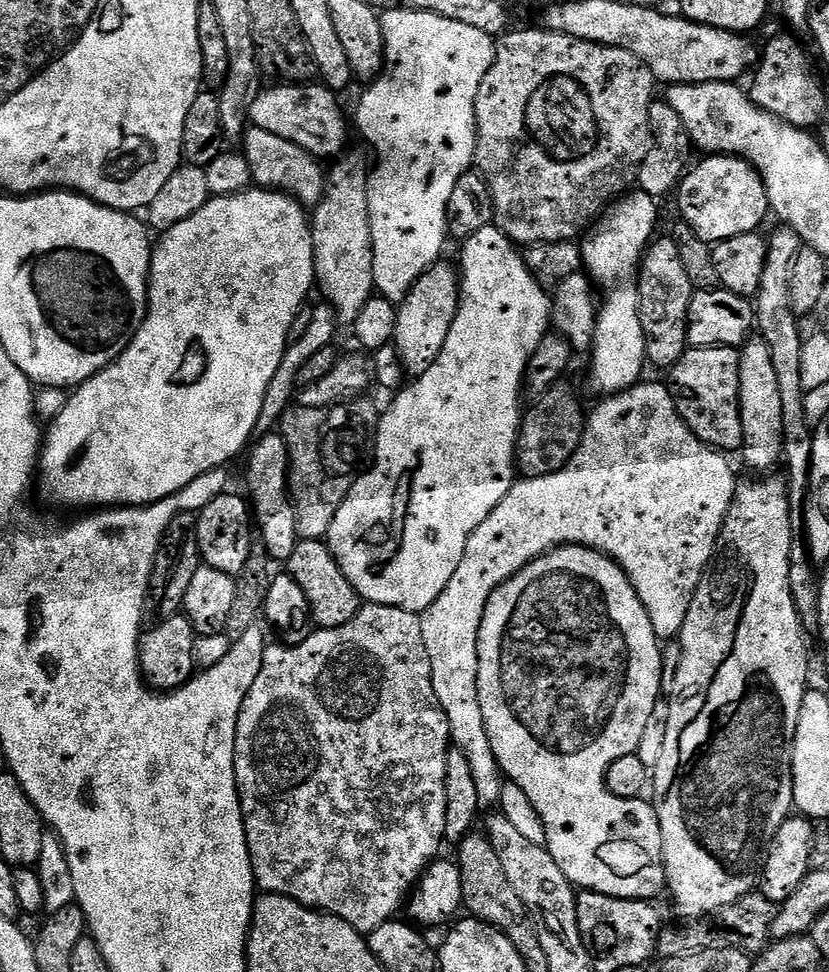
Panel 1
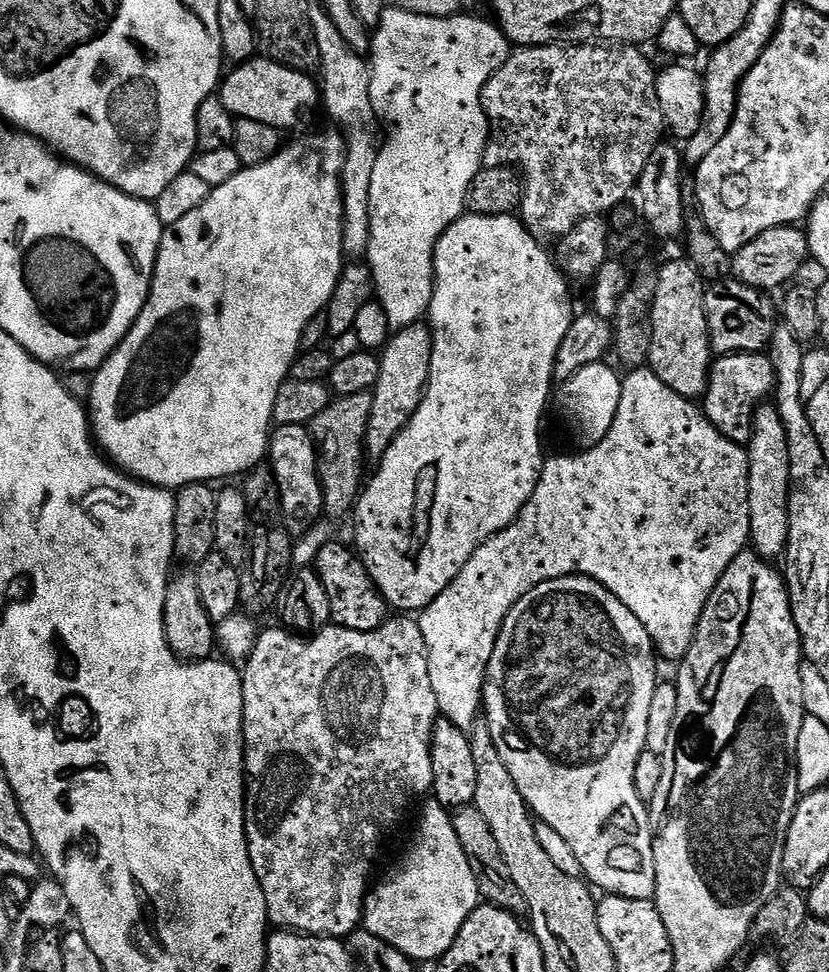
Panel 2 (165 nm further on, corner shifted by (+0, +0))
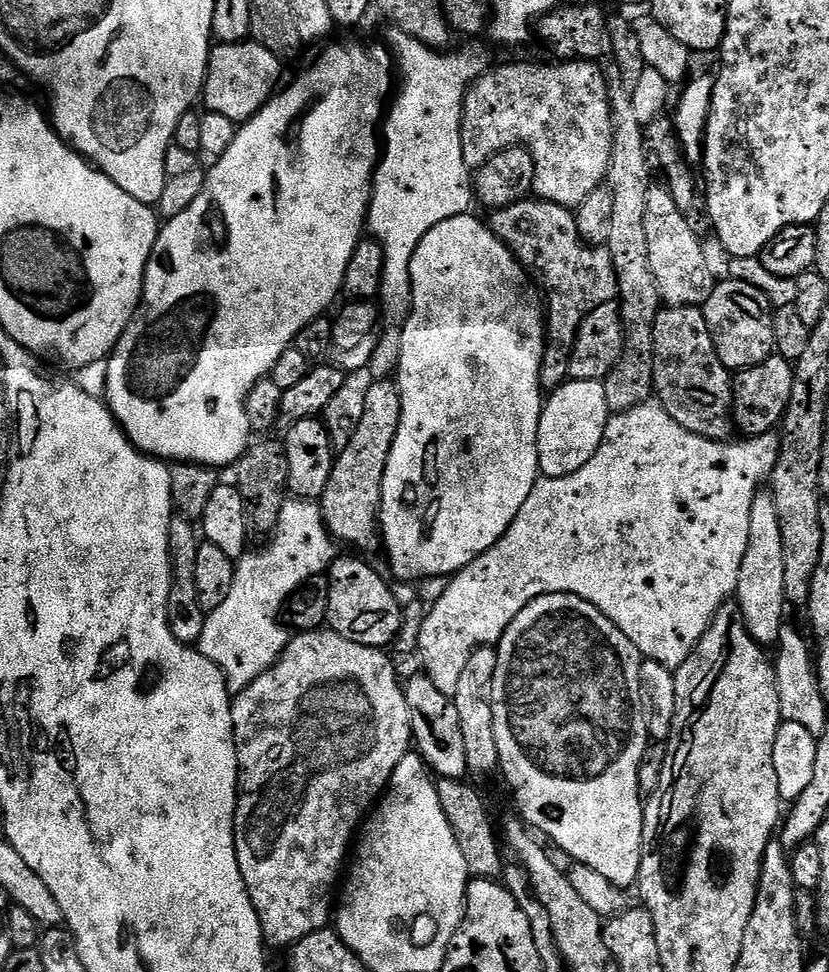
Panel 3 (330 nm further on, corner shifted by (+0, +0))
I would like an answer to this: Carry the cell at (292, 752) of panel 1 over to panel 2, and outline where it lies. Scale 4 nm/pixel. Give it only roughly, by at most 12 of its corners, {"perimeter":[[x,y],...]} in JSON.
{"perimeter":[[419,623],[259,633],[244,841],[277,929],[347,938],[432,787]]}

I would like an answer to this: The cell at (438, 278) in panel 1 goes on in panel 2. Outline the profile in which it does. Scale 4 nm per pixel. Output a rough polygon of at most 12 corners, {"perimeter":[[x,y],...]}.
{"perimeter":[[393,331],[382,349],[363,447],[383,456],[428,385],[432,334]]}

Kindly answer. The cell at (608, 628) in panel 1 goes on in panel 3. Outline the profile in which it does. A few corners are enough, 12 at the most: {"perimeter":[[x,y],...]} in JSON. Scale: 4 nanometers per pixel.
{"perimeter":[[573,592],[496,648],[519,815],[640,879],[640,651]]}

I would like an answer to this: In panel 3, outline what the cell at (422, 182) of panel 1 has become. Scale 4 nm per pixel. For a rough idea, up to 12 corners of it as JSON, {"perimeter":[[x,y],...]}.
{"perimeter":[[391,33],[404,79],[366,228],[384,251],[368,369],[397,375],[410,258],[474,204],[464,99],[476,52]]}

